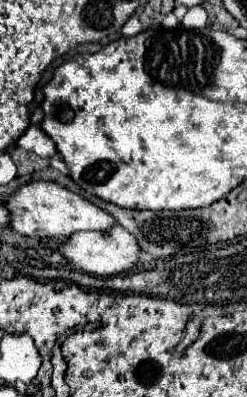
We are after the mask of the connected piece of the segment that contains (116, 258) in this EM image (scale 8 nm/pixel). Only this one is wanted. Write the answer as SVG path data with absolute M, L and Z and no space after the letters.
M112 227L110 231L102 231L102 233L98 231L74 233L74 237L66 239L66 243L60 247L60 253L78 269L90 275L108 277L108 275L118 275L118 273L132 271L134 267L138 267L142 247L138 245L138 241L134 241L132 233L128 233L122 227Z

